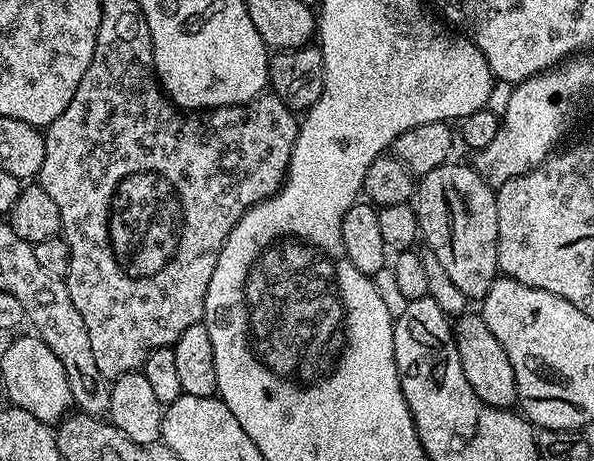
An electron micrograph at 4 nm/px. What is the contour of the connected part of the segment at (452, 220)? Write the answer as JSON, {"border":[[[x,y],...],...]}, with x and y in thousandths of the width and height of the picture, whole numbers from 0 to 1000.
{"border":[[[756,347],[746,360],[729,364],[729,373],[704,388],[695,432],[699,464],[705,473],[705,503],[717,540],[742,564],[756,607],[783,633],[790,651],[810,651],[823,633],[840,594],[837,564],[837,434],[827,397],[806,380],[798,358],[771,360],[766,347]]]}

